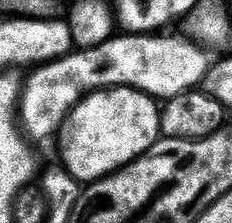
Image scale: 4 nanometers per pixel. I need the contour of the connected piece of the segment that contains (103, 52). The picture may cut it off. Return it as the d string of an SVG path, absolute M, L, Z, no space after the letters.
M123 33L115 35L98 46L80 48L59 57L51 62L38 66L29 79L24 80L22 86L21 102L19 104L19 121L26 136L34 142L56 136L66 116L86 96L96 91L109 90L113 87L133 87L158 101L168 101L185 91L200 86L208 75L211 63L207 61L208 54L188 38L163 37L164 35L135 35Z

